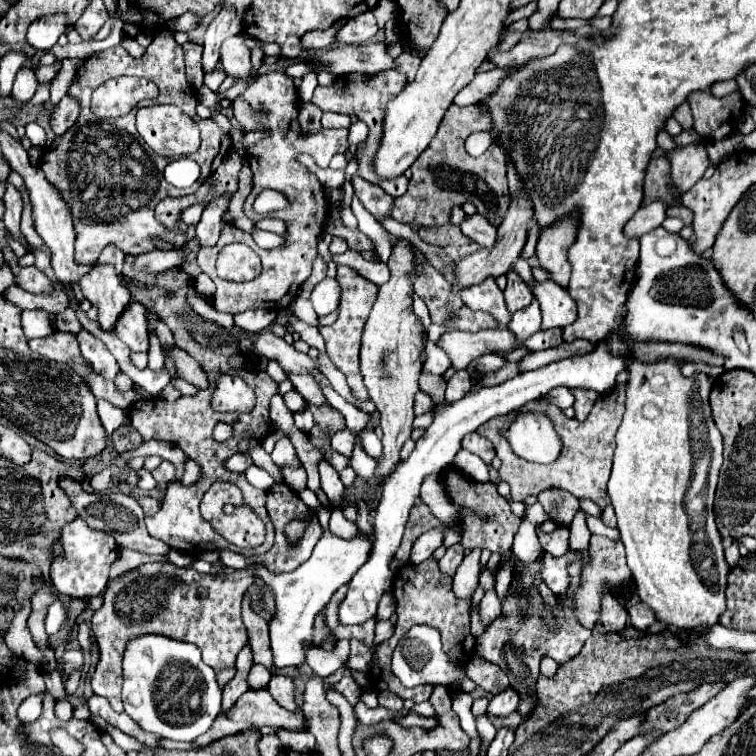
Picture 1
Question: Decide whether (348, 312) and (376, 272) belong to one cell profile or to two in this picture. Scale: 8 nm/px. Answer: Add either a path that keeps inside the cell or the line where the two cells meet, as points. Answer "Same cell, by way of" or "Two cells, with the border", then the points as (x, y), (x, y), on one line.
Two cells, with the border (338, 265), (353, 267), (359, 274), (378, 287)

